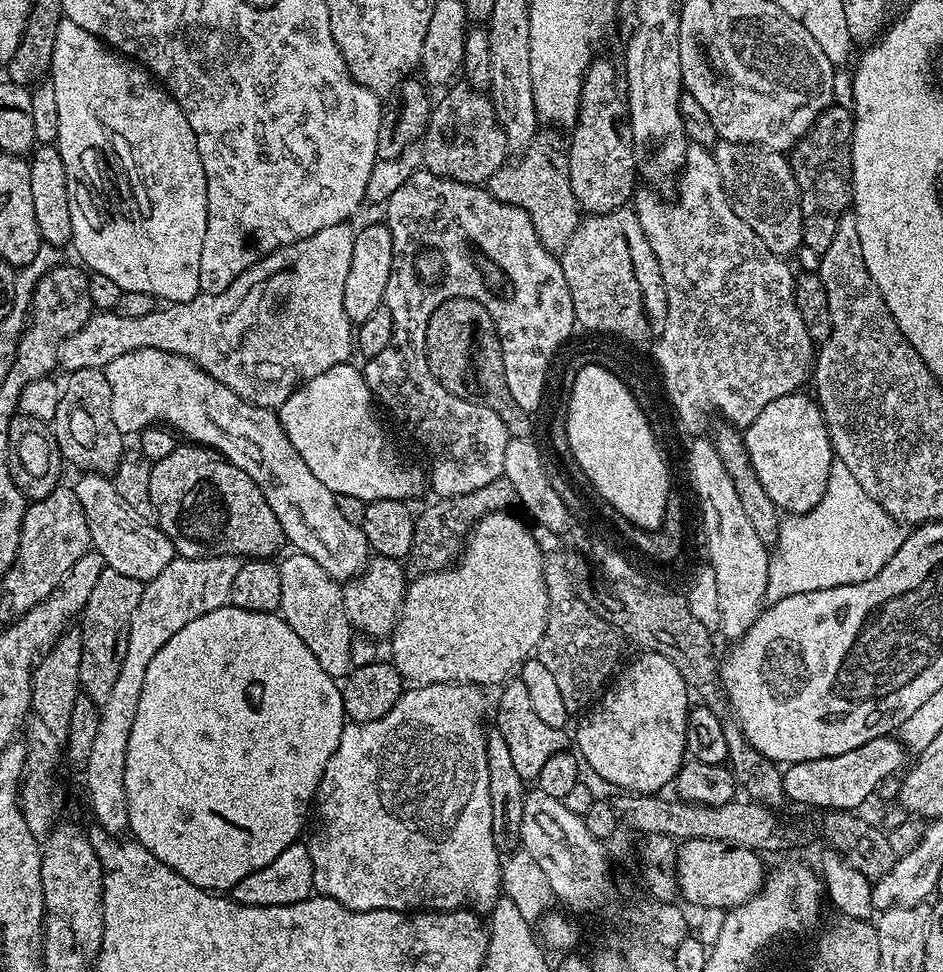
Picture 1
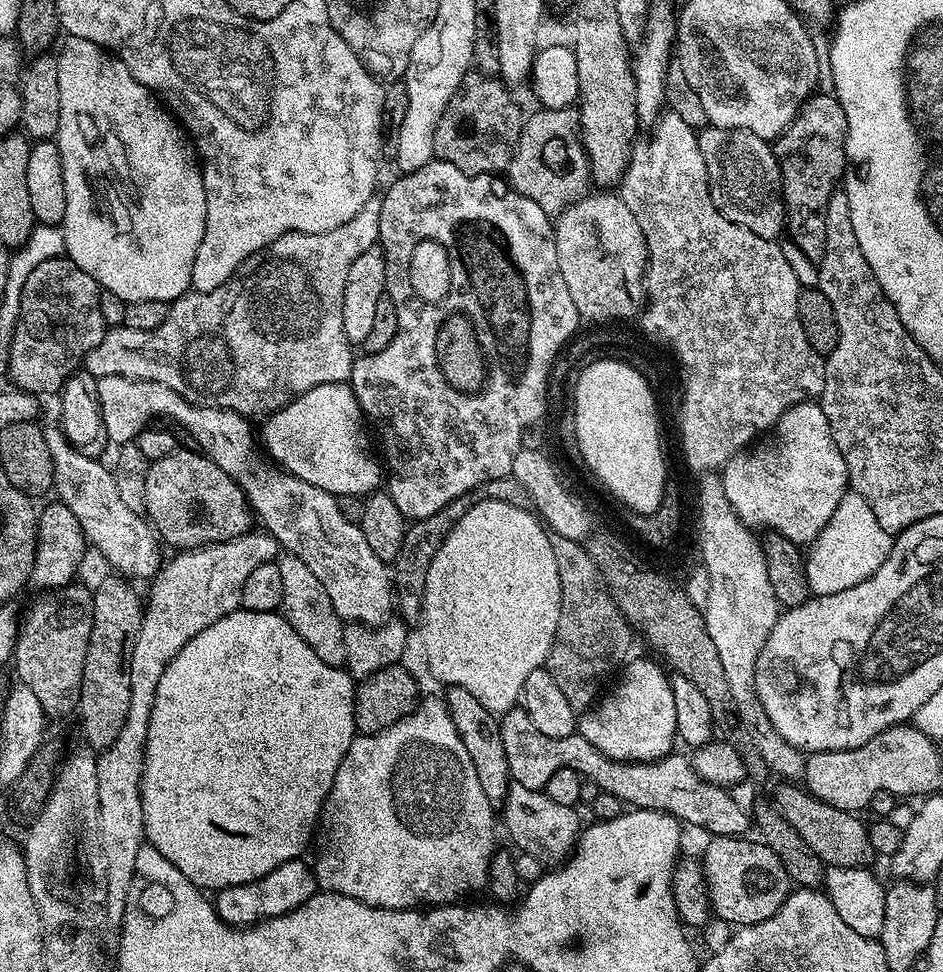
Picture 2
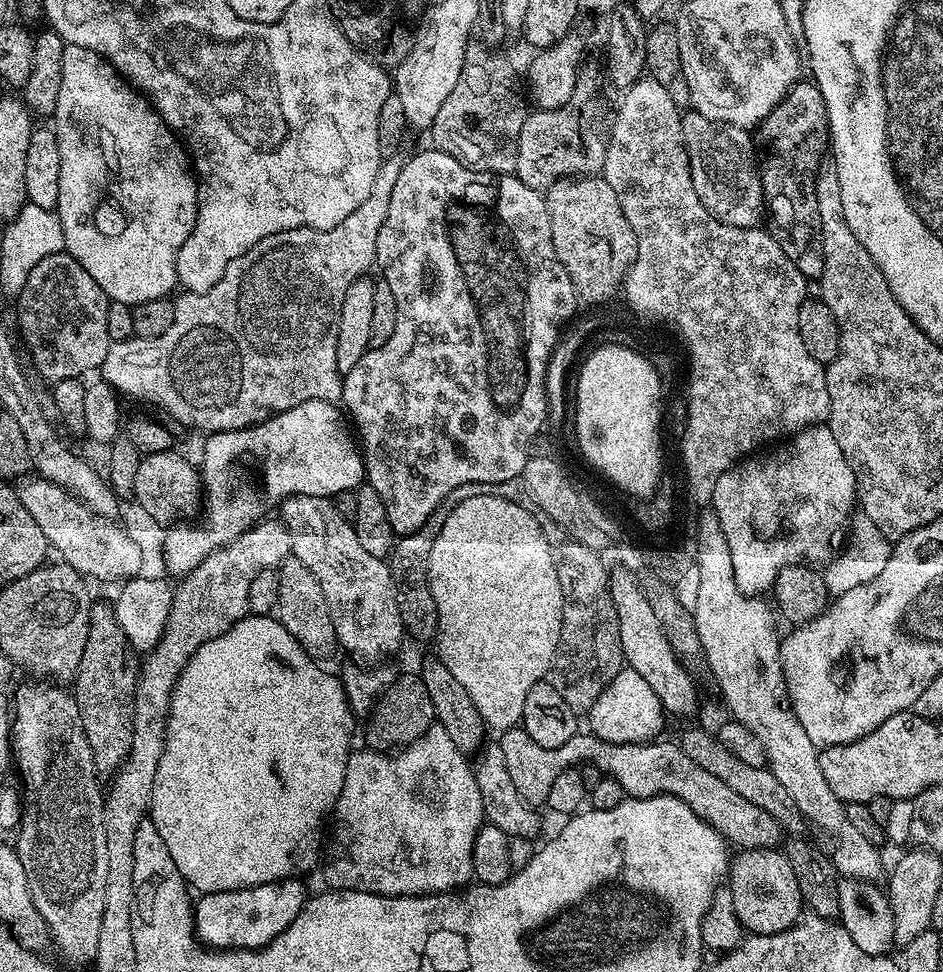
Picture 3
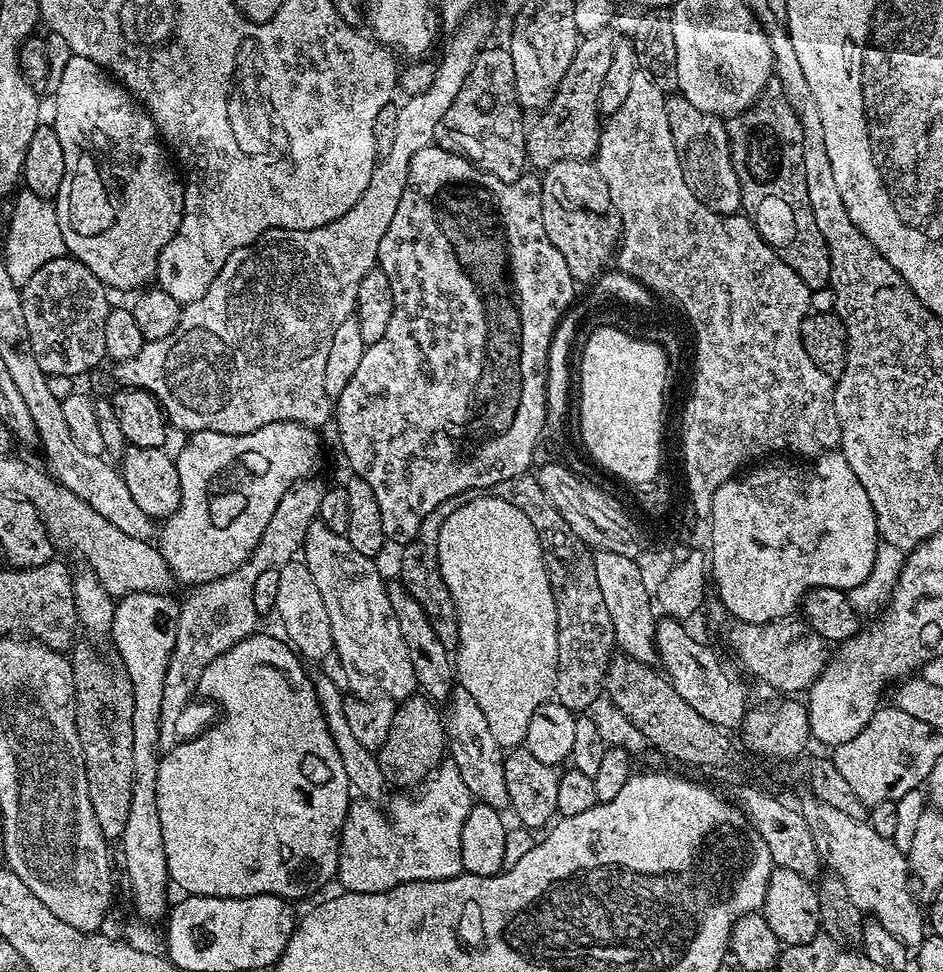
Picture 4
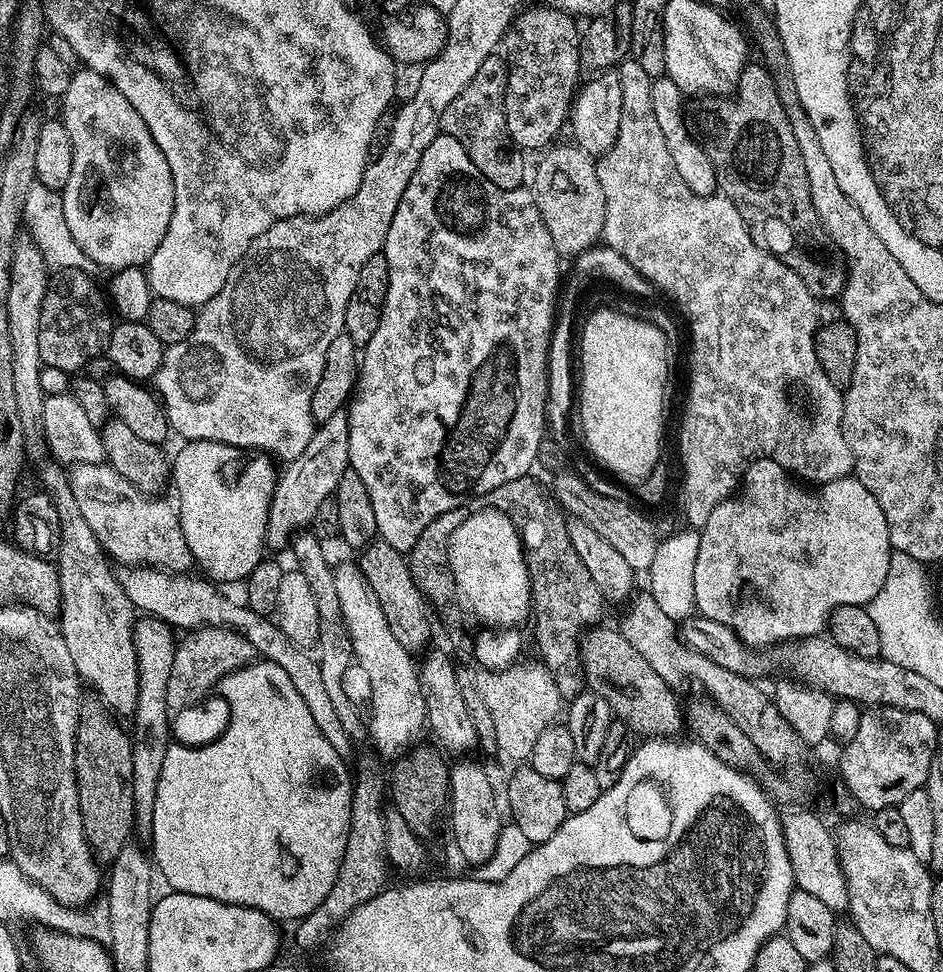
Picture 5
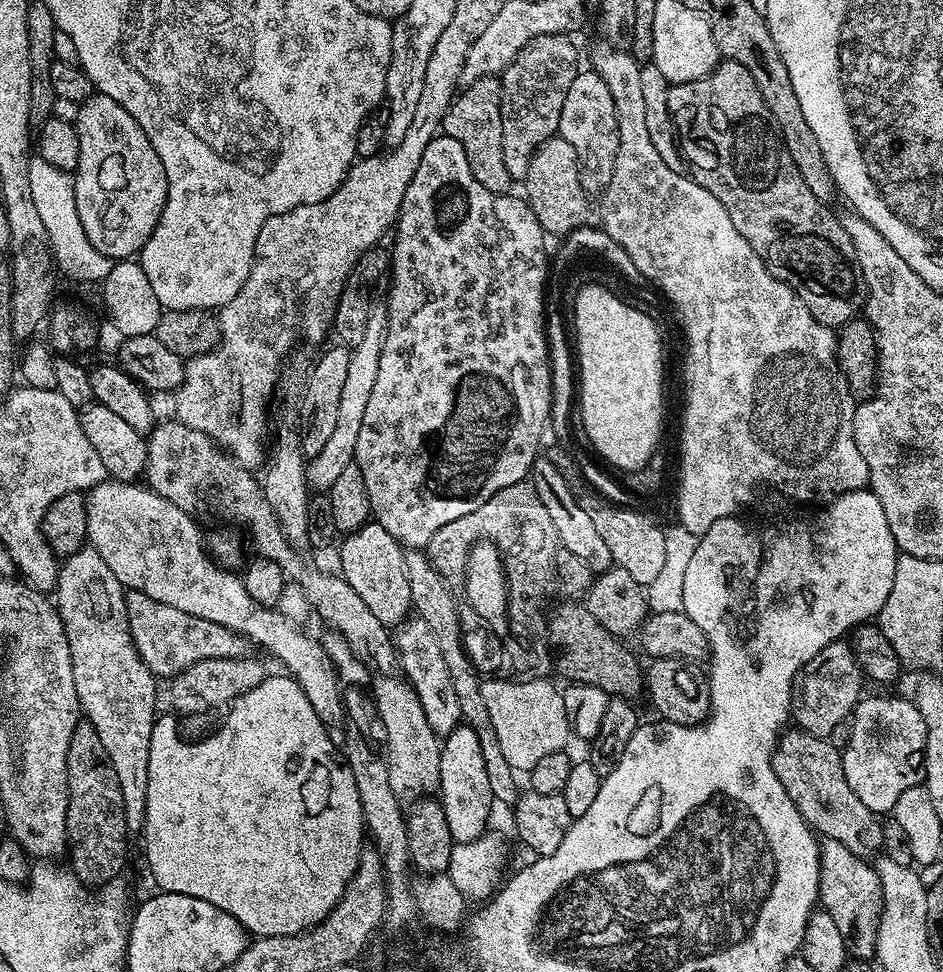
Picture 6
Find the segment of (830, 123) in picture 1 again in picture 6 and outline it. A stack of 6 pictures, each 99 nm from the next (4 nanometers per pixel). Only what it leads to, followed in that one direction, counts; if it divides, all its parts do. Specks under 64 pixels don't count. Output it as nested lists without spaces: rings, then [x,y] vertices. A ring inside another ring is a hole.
[[[721,59],[714,71],[701,80],[671,85],[668,89],[668,109],[674,117],[674,131],[692,179],[697,180],[706,190],[710,190],[710,194],[714,194],[714,198],[718,198],[718,202],[722,202],[722,206],[726,206],[726,214],[730,214],[730,222],[734,222],[738,234],[742,234],[742,238],[746,238],[746,242],[750,242],[752,249],[764,259],[764,264],[770,270],[770,274],[774,274],[774,278],[790,285],[796,291],[797,298],[812,311],[814,318],[825,324],[827,328],[839,329],[840,325],[853,319],[863,309],[866,295],[864,275],[860,269],[858,254],[854,250],[854,242],[850,242],[850,234],[846,234],[841,217],[839,215],[836,217],[834,213],[828,212],[832,210],[821,204],[818,198],[814,198],[814,194],[810,194],[806,182],[802,182],[802,174],[798,174],[798,166],[794,166],[794,158],[790,158],[783,138],[776,131],[770,110],[766,110],[766,102],[762,102],[762,94],[758,94],[758,86],[754,82],[754,78],[750,78],[750,70],[746,70],[746,66],[738,66],[738,62],[733,60]]]

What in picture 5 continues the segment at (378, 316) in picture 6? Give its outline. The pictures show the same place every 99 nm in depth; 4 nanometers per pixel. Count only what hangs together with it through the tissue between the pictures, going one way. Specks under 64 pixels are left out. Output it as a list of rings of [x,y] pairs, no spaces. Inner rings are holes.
[[[347,411],[326,418],[326,422],[317,427],[310,438],[306,450],[298,458],[287,461],[279,473],[276,489],[268,502],[268,534],[266,544],[269,549],[289,547],[293,536],[307,529],[312,523],[318,506],[326,502],[335,493],[338,478],[349,471],[350,430]]]

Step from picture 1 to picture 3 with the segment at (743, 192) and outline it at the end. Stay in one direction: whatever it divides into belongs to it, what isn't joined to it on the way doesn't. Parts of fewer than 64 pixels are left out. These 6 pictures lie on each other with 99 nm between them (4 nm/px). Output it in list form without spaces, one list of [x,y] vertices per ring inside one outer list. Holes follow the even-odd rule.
[[[688,110],[682,116],[682,134],[688,148],[694,190],[714,218],[739,228],[755,228],[766,216],[764,183],[760,181],[758,149],[747,128],[723,124],[706,118],[701,112]]]

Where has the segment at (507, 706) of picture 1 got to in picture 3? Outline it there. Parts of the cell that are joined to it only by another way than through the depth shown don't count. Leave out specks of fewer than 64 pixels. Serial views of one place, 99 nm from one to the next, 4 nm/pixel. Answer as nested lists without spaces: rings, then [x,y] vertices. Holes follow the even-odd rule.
[[[520,726],[507,729],[501,736],[504,737],[499,737],[498,743],[502,746],[502,758],[506,762],[506,770],[510,770],[510,782],[514,782],[514,790],[518,790],[520,797],[530,805],[540,806],[547,801],[558,774],[562,774],[568,768],[595,765],[603,775],[613,776],[622,786],[624,793],[633,800],[651,796],[678,797],[682,802],[686,802],[686,806],[690,806],[690,810],[694,810],[694,814],[698,814],[710,826],[714,826],[714,830],[718,830],[731,845],[741,844],[739,847],[744,850],[776,848],[779,845],[778,842],[782,836],[779,822],[775,821],[770,814],[766,814],[761,807],[754,806],[749,799],[742,798],[742,795],[726,786],[721,779],[714,777],[707,770],[702,770],[688,754],[683,752],[679,743],[667,744],[664,738],[660,738],[647,744],[615,744],[600,740],[591,734],[585,734],[585,736],[577,734],[574,738],[570,738],[570,742],[566,742],[566,746],[547,748],[538,746],[538,742],[534,742],[534,738],[530,738],[530,734],[526,734]]]

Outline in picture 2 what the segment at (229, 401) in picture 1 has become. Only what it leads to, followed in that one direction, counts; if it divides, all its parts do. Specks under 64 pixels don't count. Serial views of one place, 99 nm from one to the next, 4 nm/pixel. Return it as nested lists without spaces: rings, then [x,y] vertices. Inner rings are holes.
[[[101,376],[97,379],[96,385],[107,443],[112,443],[112,446],[133,443],[143,428],[159,421],[156,420],[159,416],[184,424],[185,430],[200,443],[197,444],[199,451],[207,454],[219,468],[226,470],[226,474],[236,479],[236,483],[248,497],[255,519],[259,523],[260,520],[264,523],[261,524],[263,531],[271,534],[285,553],[302,558],[302,562],[306,562],[306,566],[314,570],[318,582],[326,586],[326,594],[330,594],[330,602],[334,602],[334,610],[341,620],[349,624],[379,626],[390,619],[394,612],[394,580],[390,575],[389,565],[380,560],[378,554],[374,554],[374,550],[370,550],[360,525],[346,522],[346,518],[342,518],[342,510],[338,510],[338,502],[332,493],[318,486],[310,486],[310,482],[302,482],[297,476],[285,472],[283,468],[267,459],[260,460],[258,440],[257,437],[256,440],[252,437],[252,428],[248,425],[251,424],[249,417],[239,416],[237,412],[225,408],[205,408],[199,404],[192,404],[182,399],[174,390],[149,380],[131,380],[125,376]]]

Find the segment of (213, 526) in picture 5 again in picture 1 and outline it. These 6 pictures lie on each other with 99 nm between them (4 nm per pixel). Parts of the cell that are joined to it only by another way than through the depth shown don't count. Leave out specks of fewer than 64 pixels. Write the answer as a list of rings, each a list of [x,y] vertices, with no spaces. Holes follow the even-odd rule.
[[[355,363],[339,364],[338,366],[330,366],[330,370],[326,370],[326,374],[318,374],[318,378],[310,378],[306,383],[294,390],[294,394],[290,394],[290,398],[286,398],[286,402],[281,404],[278,409],[280,417],[280,425],[282,430],[286,430],[286,438],[290,438],[290,446],[294,446],[294,450],[298,450],[298,454],[302,454],[302,462],[306,462],[306,466],[310,466],[314,478],[318,478],[318,482],[322,482],[322,486],[326,486],[337,496],[353,496],[365,502],[369,500],[403,500],[411,501],[411,496],[416,496],[420,492],[420,480],[422,484],[422,472],[416,468],[411,468],[408,464],[400,461],[398,453],[392,449],[390,441],[384,437],[384,428],[380,425],[380,420],[376,417],[378,413],[377,405],[374,403],[372,392],[366,386],[364,381],[364,373],[359,367],[355,368]]]

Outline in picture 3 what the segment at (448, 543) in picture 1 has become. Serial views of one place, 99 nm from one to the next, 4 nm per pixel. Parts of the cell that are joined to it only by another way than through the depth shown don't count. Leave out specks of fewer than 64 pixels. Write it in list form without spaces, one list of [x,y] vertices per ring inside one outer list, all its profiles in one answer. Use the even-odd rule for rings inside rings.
[[[522,474],[498,483],[467,483],[466,486],[454,490],[444,498],[418,531],[410,533],[409,536],[402,536],[397,539],[394,549],[394,559],[391,561],[390,567],[392,569],[392,577],[396,583],[398,610],[402,614],[404,631],[411,639],[413,636],[416,640],[435,641],[440,626],[438,622],[438,606],[432,597],[432,591],[428,589],[428,577],[424,574],[412,576],[412,567],[415,564],[420,564],[420,566],[427,565],[430,558],[430,550],[434,550],[434,538],[438,538],[438,534],[442,530],[446,518],[450,516],[451,511],[461,505],[466,498],[478,496],[506,498],[523,508],[529,510],[536,508],[534,498],[530,494],[530,486],[527,485]]]

